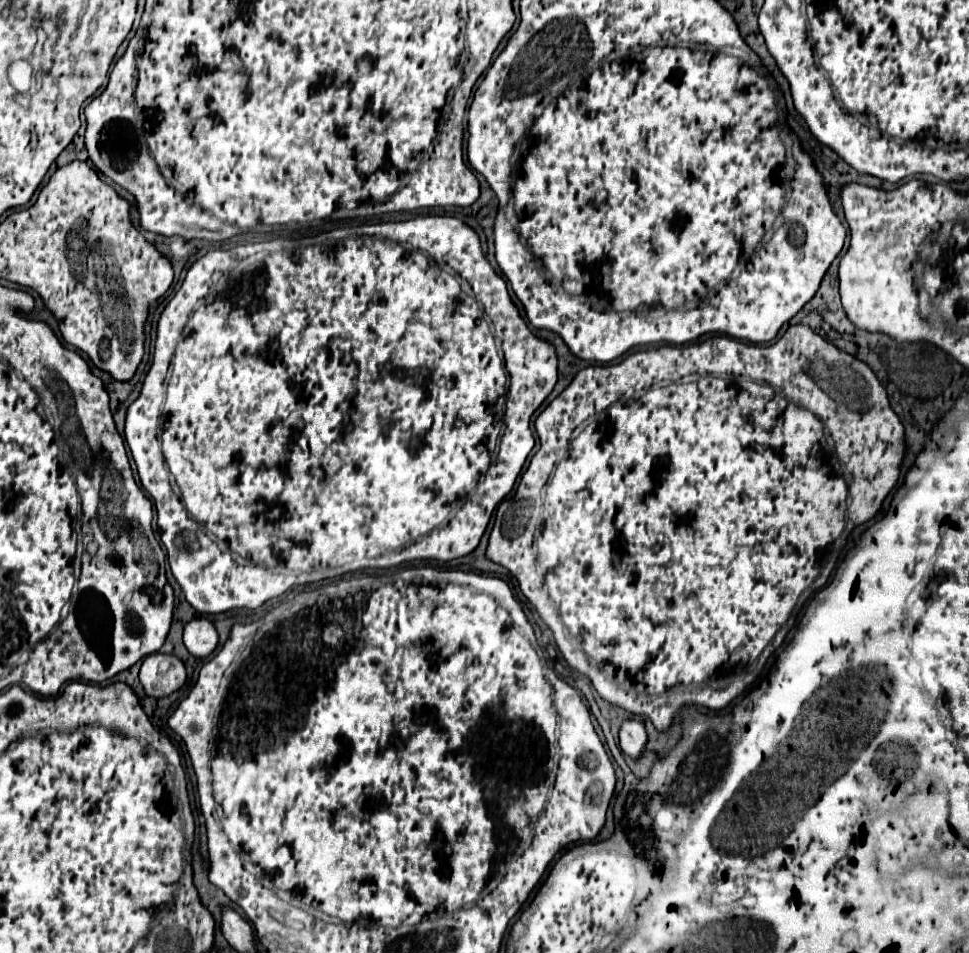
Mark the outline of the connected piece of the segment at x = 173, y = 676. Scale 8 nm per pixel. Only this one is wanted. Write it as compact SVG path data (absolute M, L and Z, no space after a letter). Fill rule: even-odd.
M151 654L143 660L139 680L151 698L163 698L179 690L187 680L185 664L173 654Z

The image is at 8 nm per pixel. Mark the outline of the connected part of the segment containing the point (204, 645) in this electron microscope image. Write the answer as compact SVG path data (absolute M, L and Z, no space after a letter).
M197 618L185 624L183 642L193 656L207 658L219 644L219 632L211 620Z

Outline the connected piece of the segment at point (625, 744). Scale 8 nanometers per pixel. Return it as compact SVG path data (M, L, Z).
M637 720L623 722L621 732L619 732L619 746L621 746L623 754L633 758L633 760L639 760L643 750L645 750L645 744L647 744L645 726Z

